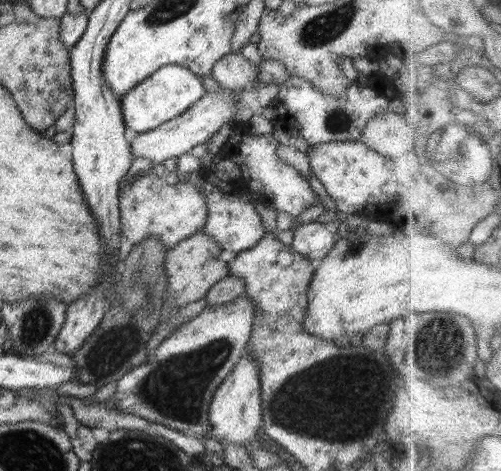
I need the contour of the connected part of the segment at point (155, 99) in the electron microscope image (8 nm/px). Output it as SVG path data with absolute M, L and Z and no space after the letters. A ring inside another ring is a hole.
M163 65L121 97L124 124L127 129L135 133L142 134L151 131L162 123L185 113L206 92L201 77L195 75L190 69L181 65Z

